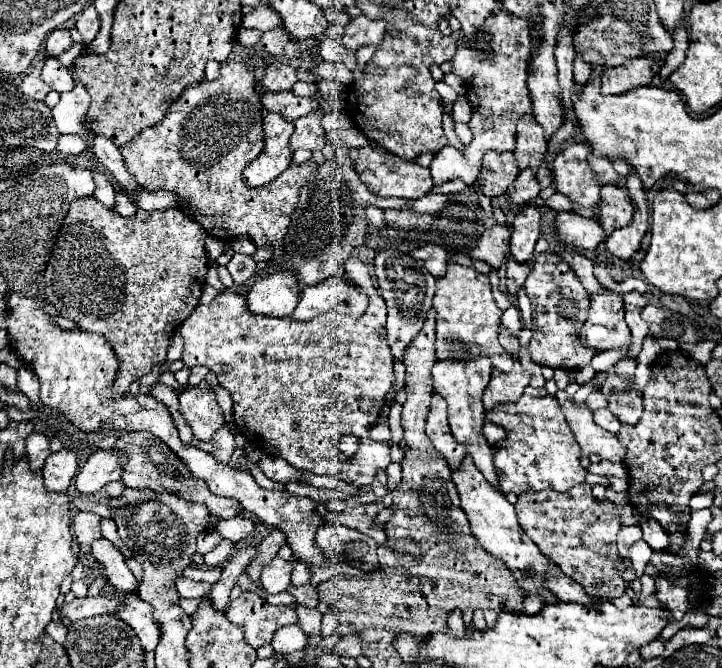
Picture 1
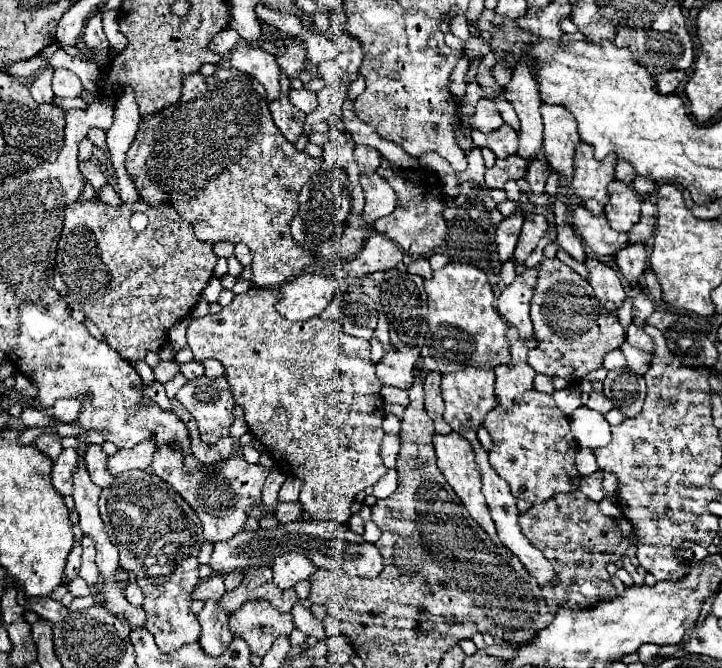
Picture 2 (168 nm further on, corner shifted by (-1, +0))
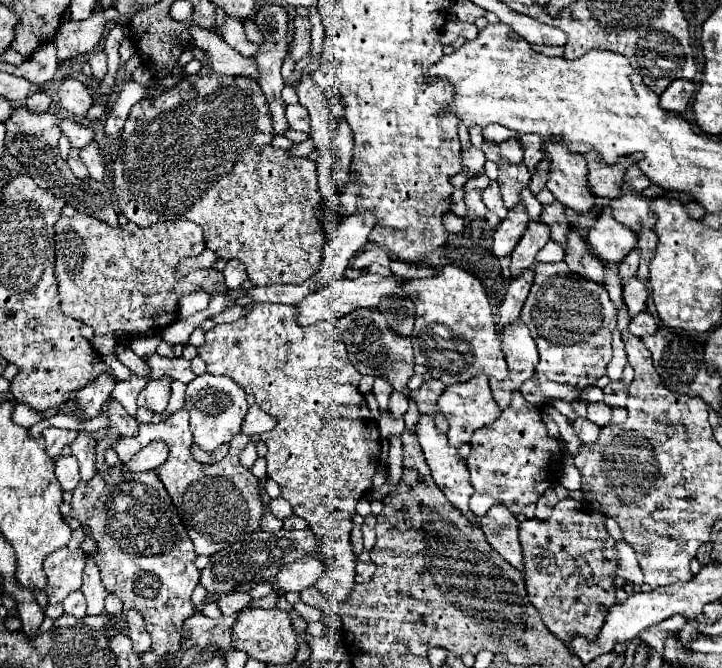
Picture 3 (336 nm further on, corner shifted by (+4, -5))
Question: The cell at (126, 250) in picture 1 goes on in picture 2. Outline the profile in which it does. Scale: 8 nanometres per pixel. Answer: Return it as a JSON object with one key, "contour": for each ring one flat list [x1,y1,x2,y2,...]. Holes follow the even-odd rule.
{"contour":[[101,200,73,202,65,208,65,226,61,226,61,242,53,246,55,288,71,310,81,310,99,326,107,344,117,348,127,362,139,362,147,352,159,352,167,344,167,332,173,324,191,314,199,302,203,288,213,276,217,256,209,242,193,234,193,226,181,220,169,206,149,206,145,202,109,206]]}

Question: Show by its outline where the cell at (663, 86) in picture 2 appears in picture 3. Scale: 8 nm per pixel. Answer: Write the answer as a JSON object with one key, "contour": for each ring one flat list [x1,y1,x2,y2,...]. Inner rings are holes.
{"contour":[[682,79,672,81,670,87,660,97,660,107,668,113,682,115,688,109,694,91,696,91,696,85,692,81,682,81]]}

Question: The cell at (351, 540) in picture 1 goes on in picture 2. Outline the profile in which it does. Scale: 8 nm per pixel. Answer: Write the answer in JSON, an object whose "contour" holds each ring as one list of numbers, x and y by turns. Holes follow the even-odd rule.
{"contour":[[291,522,291,524,279,524,275,530,255,530,255,532,239,532,227,542,215,542,213,554,211,554,211,568,217,574,229,574,235,570,247,570,253,566,271,566,273,558,277,554,285,554,295,550,307,556,317,568,339,568,347,572,349,576,361,576,361,578,373,578,383,570,381,554,375,548,375,544,365,542,361,536,353,534,347,526,339,526,337,522]]}

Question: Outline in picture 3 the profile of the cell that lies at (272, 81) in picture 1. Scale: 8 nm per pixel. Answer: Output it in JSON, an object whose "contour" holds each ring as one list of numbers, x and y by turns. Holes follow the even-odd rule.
{"contour":[[296,17,294,19,294,25,296,25,296,33,294,33,294,45,292,45,292,59,294,61,300,61,302,57,306,57,310,53,310,21,308,17]]}

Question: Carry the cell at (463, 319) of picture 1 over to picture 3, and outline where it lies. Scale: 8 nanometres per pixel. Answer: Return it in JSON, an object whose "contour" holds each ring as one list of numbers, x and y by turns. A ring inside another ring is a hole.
{"contour":[[446,265,440,275,428,279,412,279,412,291,420,295,414,299,414,359,416,365,424,365,432,379,440,379,446,385,464,383,474,375,484,373,494,379,508,379,504,353,500,349,500,331,492,317,492,309,482,283,468,271]]}

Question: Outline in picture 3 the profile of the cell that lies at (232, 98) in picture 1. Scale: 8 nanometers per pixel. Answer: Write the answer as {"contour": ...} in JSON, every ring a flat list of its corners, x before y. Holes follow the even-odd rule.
{"contour":[[186,75,174,89,164,91,160,95,152,95,136,103,126,119,122,137,120,137,120,149,128,151,130,155,130,171,116,175,114,173,114,193,118,197,120,213,138,227,148,227,158,221,174,221,174,219,188,219,198,223,204,229,204,239,206,247,214,251,220,259,238,259,244,263,248,277,256,285,276,285,276,283,288,283,288,285,300,285,306,279,310,279,312,271,316,271,316,265,320,263,320,249,326,243,326,233,324,227,316,215,316,211,322,205,320,189,318,189,318,179,316,179,316,163,310,159,294,159,290,157,284,149,274,149,270,145,274,137,272,129,272,115,268,109,268,103,264,99,264,93,260,91,260,85,252,77,222,77,222,75],[270,217,280,217,280,225,268,225]]}

